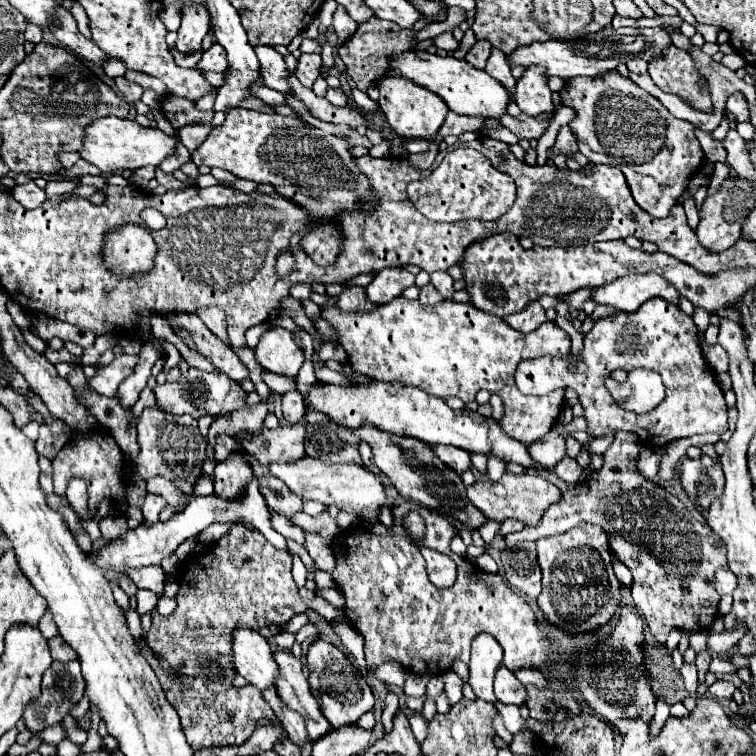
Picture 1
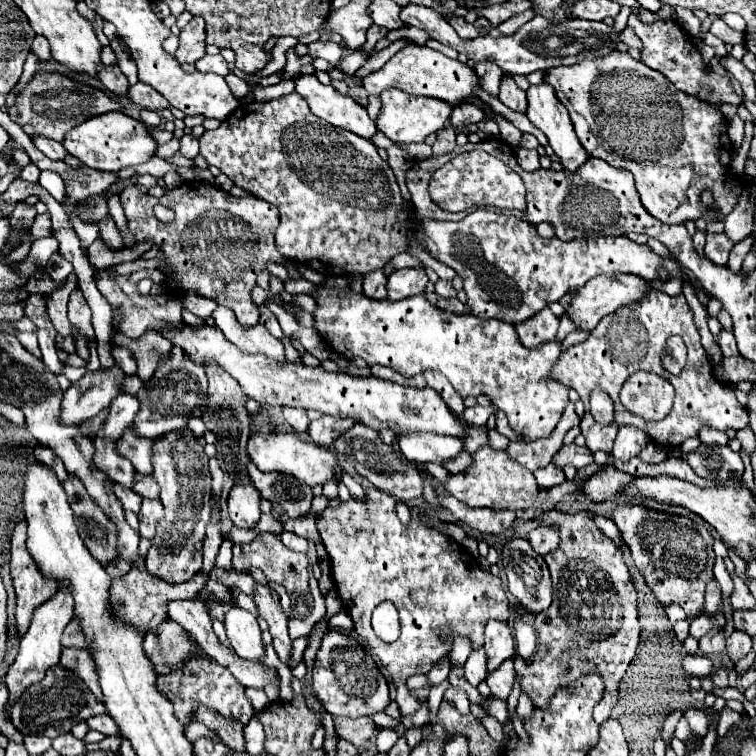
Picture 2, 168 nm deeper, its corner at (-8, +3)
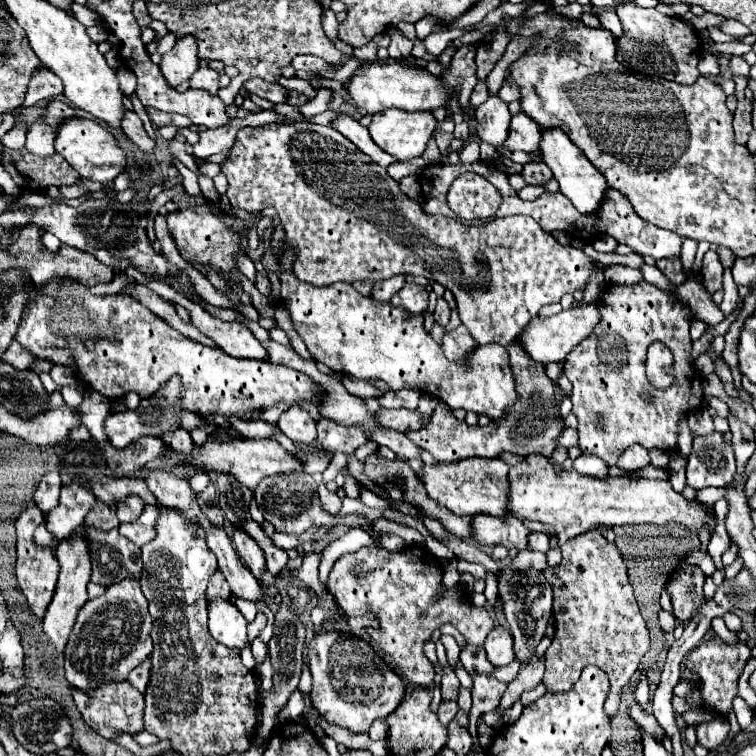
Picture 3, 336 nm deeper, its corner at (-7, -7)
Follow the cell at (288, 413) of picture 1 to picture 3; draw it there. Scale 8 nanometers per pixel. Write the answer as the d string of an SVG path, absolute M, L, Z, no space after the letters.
M288 408L280 420L278 428L292 440L292 442L302 442L310 444L316 440L316 422L308 412L302 408Z

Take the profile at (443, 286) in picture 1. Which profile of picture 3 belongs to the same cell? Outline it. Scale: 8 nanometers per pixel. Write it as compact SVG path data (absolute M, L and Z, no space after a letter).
M438 298L438 306L434 310L434 320L440 326L446 326L448 320L450 320L450 308L448 308L448 304L446 304L444 298Z

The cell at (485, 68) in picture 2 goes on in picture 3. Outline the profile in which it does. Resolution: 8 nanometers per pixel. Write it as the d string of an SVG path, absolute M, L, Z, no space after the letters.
M490 96L482 106L476 108L476 132L482 142L498 148L504 144L510 132L510 112L508 104L502 102L498 96Z

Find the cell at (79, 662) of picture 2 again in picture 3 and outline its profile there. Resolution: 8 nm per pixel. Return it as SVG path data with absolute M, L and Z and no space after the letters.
M110 682L92 692L80 692L74 688L72 696L84 722L108 740L114 740L118 732L126 732L134 736L144 730L144 696L128 682L118 682L118 684Z

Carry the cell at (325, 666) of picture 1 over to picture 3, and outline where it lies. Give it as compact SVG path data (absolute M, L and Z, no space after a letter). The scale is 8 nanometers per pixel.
M338 630L316 632L308 646L308 668L312 672L312 706L330 724L348 728L356 734L368 732L374 720L386 718L402 702L406 682L376 654L362 638Z

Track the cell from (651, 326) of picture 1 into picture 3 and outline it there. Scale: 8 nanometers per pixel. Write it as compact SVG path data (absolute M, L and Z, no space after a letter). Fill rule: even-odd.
M640 280L632 286L618 286L612 284L608 286L600 298L598 298L598 308L600 308L600 320L594 328L594 332L584 338L564 360L564 374L572 382L572 412L578 418L578 432L580 432L580 450L584 454L594 454L600 456L608 466L616 466L616 460L620 454L632 446L640 444L646 450L658 448L658 450L674 450L676 440L678 440L678 422L694 408L702 404L702 380L696 376L694 366L690 364L690 320L692 312L682 306L672 294ZM652 342L664 342L674 356L674 382L666 390L654 388L644 374L644 360L646 360L646 350ZM642 392L652 394L654 402L646 404L642 400Z

